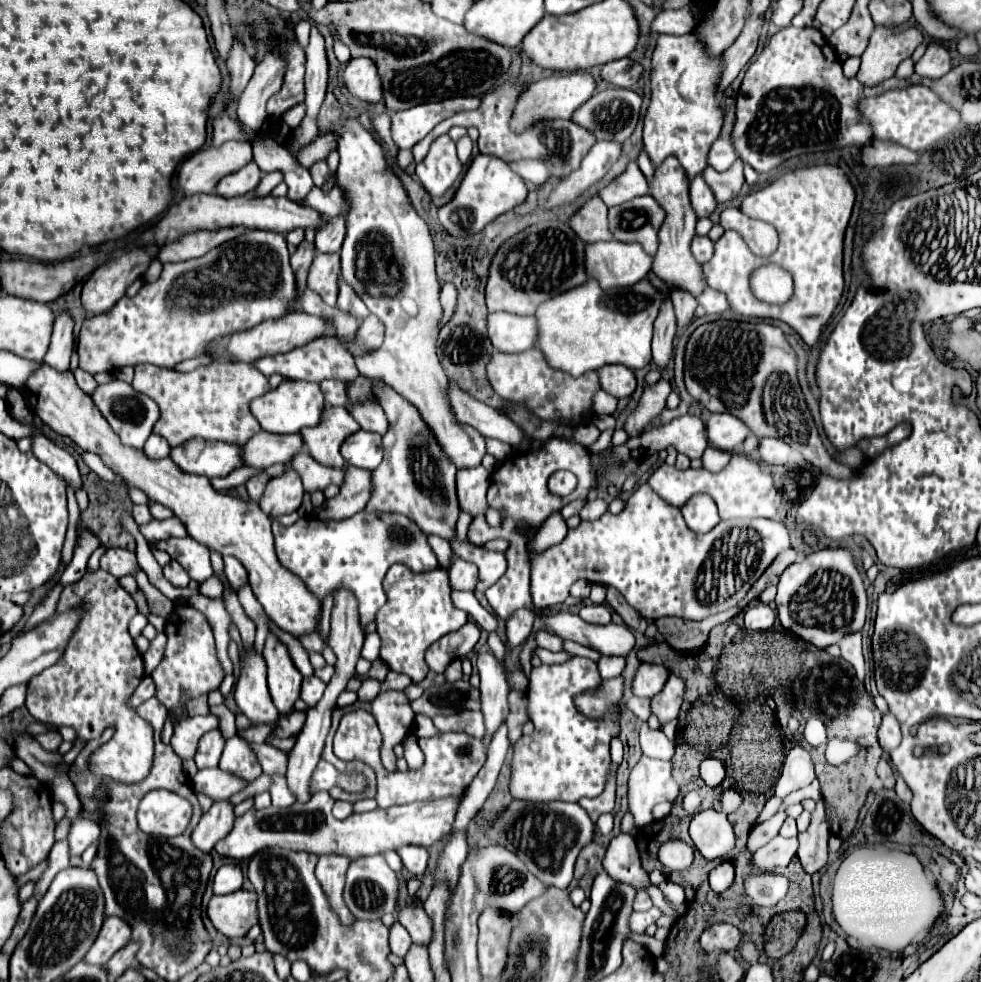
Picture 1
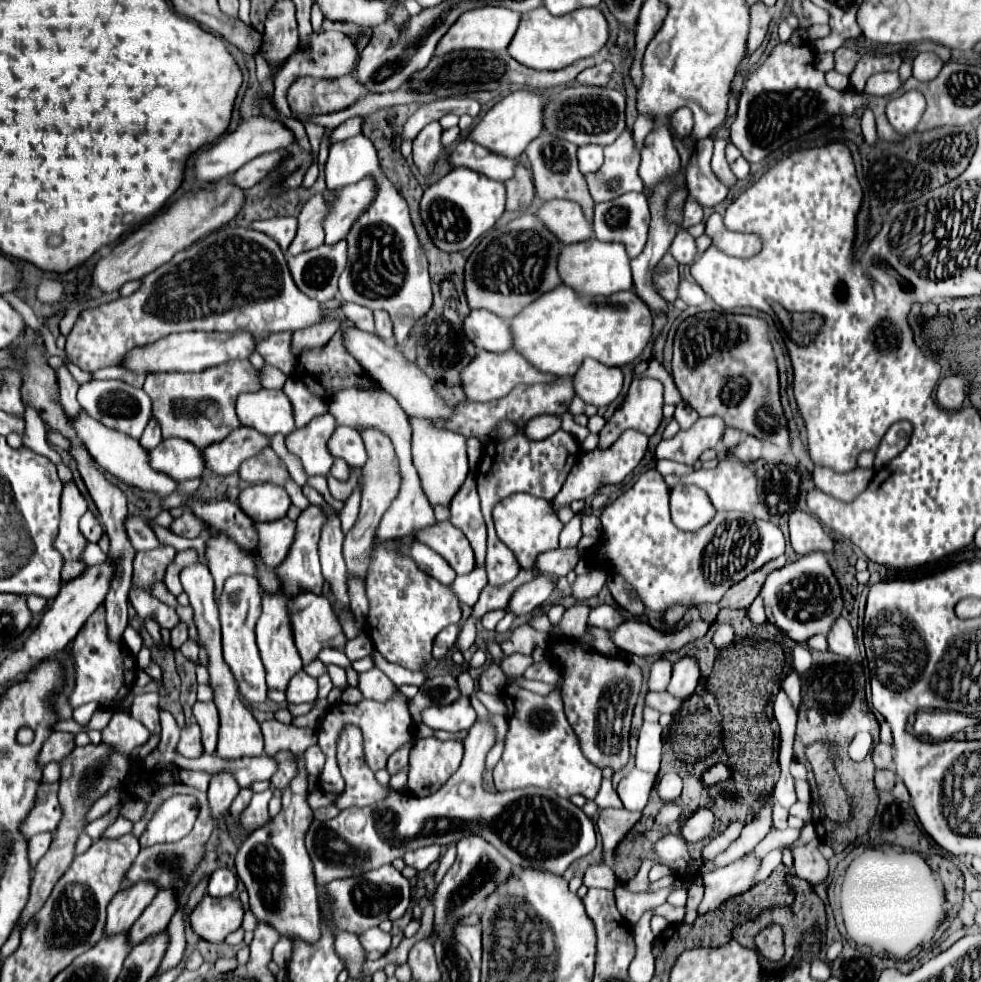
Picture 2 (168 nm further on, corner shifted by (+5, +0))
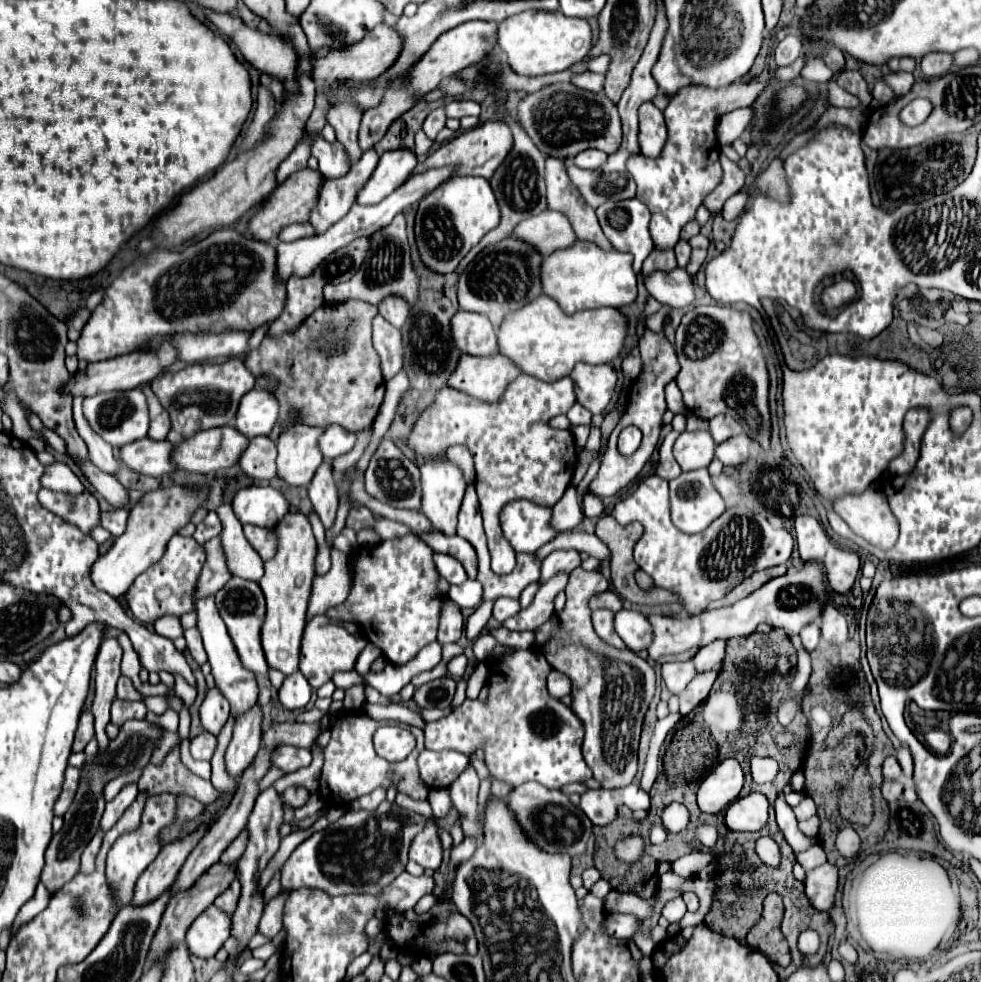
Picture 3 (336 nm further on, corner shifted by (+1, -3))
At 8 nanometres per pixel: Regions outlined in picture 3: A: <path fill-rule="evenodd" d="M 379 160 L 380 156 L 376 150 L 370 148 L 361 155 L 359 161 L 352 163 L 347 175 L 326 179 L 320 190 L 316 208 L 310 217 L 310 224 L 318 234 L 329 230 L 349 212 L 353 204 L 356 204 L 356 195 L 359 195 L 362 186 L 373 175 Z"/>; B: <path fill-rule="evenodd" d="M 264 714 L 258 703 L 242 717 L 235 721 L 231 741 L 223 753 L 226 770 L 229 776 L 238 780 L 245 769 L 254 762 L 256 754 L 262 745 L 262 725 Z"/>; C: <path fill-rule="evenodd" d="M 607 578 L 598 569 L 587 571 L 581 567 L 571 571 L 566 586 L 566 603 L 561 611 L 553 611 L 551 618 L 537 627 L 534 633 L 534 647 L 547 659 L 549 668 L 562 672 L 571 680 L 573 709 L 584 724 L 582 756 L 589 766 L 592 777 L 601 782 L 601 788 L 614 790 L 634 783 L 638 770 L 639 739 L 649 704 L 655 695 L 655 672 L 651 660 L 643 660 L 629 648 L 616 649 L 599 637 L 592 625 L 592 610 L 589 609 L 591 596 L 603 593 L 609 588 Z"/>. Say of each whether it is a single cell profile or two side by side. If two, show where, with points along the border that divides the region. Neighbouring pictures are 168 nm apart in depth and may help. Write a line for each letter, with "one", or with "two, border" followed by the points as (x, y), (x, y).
A: one
B: one
C: one

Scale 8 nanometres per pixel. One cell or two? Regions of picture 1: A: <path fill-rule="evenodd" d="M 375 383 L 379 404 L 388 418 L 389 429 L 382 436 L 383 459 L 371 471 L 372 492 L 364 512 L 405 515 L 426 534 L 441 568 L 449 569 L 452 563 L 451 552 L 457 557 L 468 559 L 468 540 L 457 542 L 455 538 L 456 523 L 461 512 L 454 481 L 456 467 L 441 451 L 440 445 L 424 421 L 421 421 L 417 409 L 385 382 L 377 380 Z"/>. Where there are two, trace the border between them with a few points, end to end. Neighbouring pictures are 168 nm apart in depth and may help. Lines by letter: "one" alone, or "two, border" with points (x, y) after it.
A: two, border (426, 535), (436, 534), (443, 537), (450, 544), (453, 551)

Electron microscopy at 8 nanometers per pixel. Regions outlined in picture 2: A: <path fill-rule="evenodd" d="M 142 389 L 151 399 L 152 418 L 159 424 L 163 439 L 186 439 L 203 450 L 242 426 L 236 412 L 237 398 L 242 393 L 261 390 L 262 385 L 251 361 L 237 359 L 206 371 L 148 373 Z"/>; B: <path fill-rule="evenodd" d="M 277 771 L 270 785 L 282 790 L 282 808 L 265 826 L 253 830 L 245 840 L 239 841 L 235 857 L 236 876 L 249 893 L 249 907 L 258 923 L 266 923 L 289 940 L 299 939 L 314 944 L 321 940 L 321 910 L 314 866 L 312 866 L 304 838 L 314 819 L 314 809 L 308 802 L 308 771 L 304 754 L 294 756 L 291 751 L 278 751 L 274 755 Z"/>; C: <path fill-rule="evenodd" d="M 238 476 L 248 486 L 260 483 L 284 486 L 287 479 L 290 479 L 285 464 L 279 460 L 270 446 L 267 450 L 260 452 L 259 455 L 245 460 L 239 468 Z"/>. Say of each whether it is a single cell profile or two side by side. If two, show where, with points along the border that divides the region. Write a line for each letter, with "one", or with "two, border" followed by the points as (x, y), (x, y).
A: one
B: two, border (296, 756), (295, 774), (281, 789)
C: one

